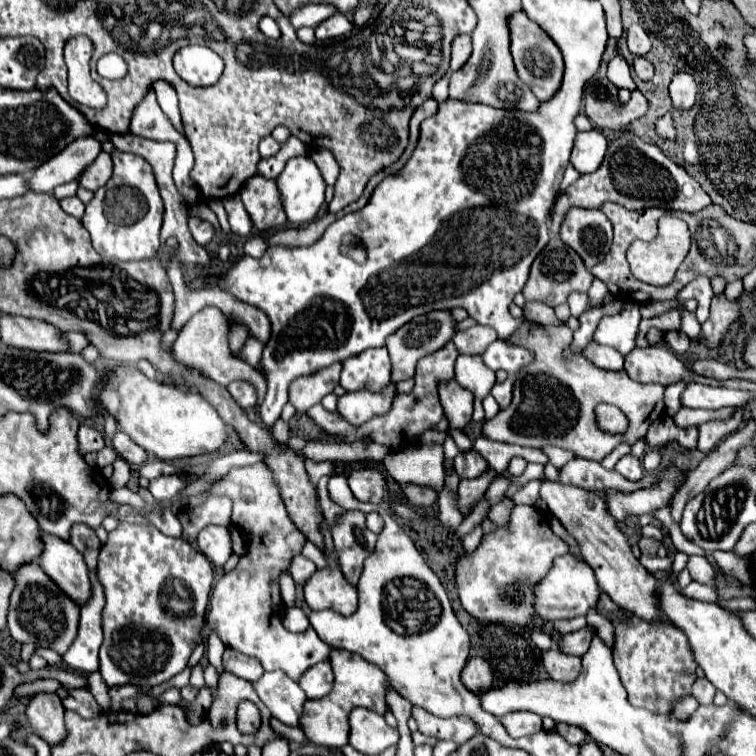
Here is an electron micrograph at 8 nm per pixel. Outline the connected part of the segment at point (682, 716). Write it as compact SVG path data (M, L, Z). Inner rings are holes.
M687 696L687 698L681 698L675 706L673 706L673 714L675 714L675 718L679 718L679 720L687 720L695 710L697 710L697 702L695 702L695 698L693 696Z

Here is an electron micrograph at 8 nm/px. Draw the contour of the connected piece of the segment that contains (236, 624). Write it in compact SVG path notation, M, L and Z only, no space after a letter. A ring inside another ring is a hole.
M261 462L243 468L231 468L225 478L209 486L207 494L231 498L231 520L251 534L249 554L239 560L233 572L223 574L223 578L211 590L207 624L219 630L225 646L257 658L265 670L285 670L291 678L297 680L311 666L311 662L327 660L327 654L331 652L331 646L327 646L313 628L307 628L301 634L293 634L283 628L279 614L275 614L279 594L277 578L283 570L289 568L291 558L299 554L305 544L305 536L291 522L271 472ZM273 628L279 632L277 640L273 640ZM281 634L285 638L281 638Z

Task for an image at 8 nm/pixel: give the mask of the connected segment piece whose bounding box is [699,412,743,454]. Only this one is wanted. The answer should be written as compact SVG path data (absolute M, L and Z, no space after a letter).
M735 412L727 420L711 420L699 426L699 450L707 454L707 450L713 450L723 438L727 438L731 432L735 432L743 424L741 412Z

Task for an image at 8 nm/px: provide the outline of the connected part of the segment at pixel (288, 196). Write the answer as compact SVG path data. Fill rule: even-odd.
M291 158L275 182L291 224L311 222L317 216L325 200L325 182L311 158Z

